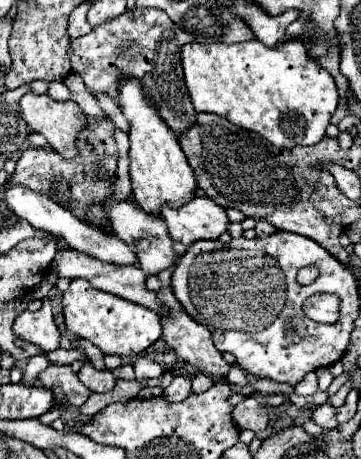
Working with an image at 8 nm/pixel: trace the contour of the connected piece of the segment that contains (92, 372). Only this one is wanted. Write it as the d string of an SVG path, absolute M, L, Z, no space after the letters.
M83 363L79 371L79 381L93 393L107 393L115 385L115 377L111 371L99 371L91 363Z

